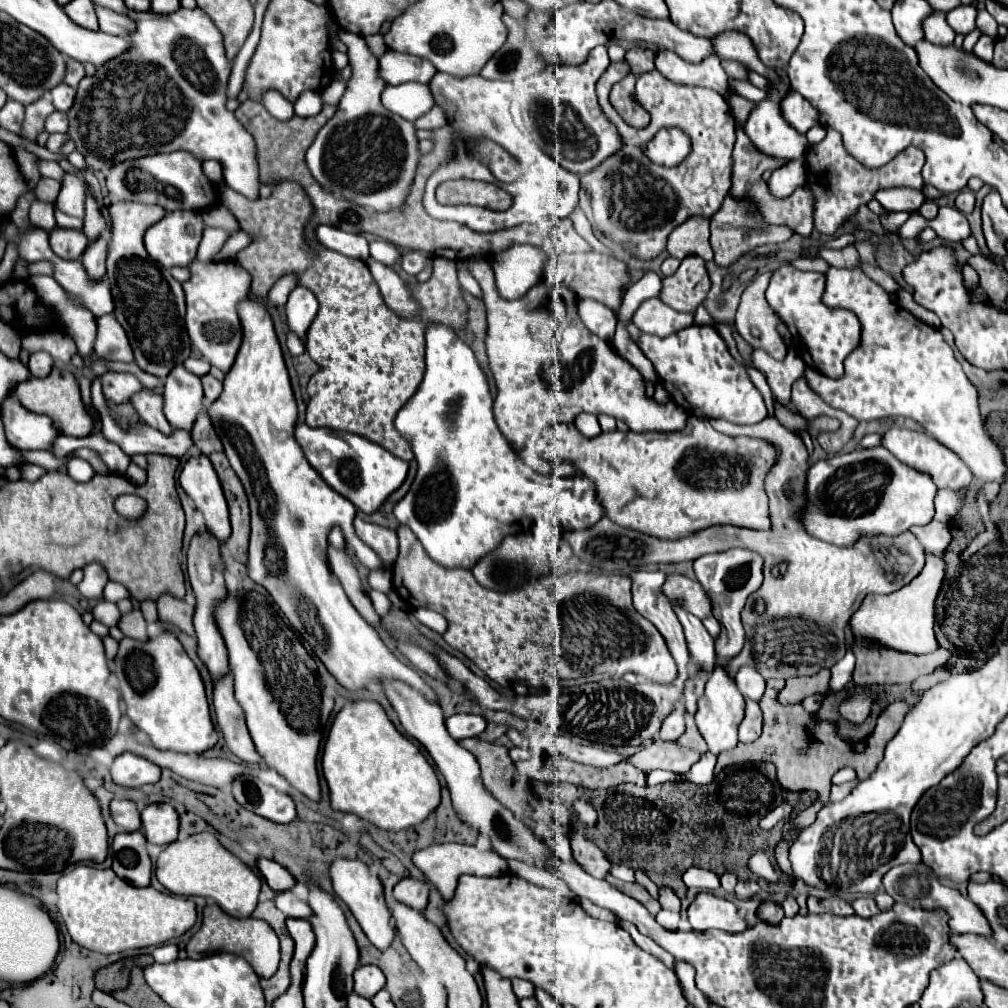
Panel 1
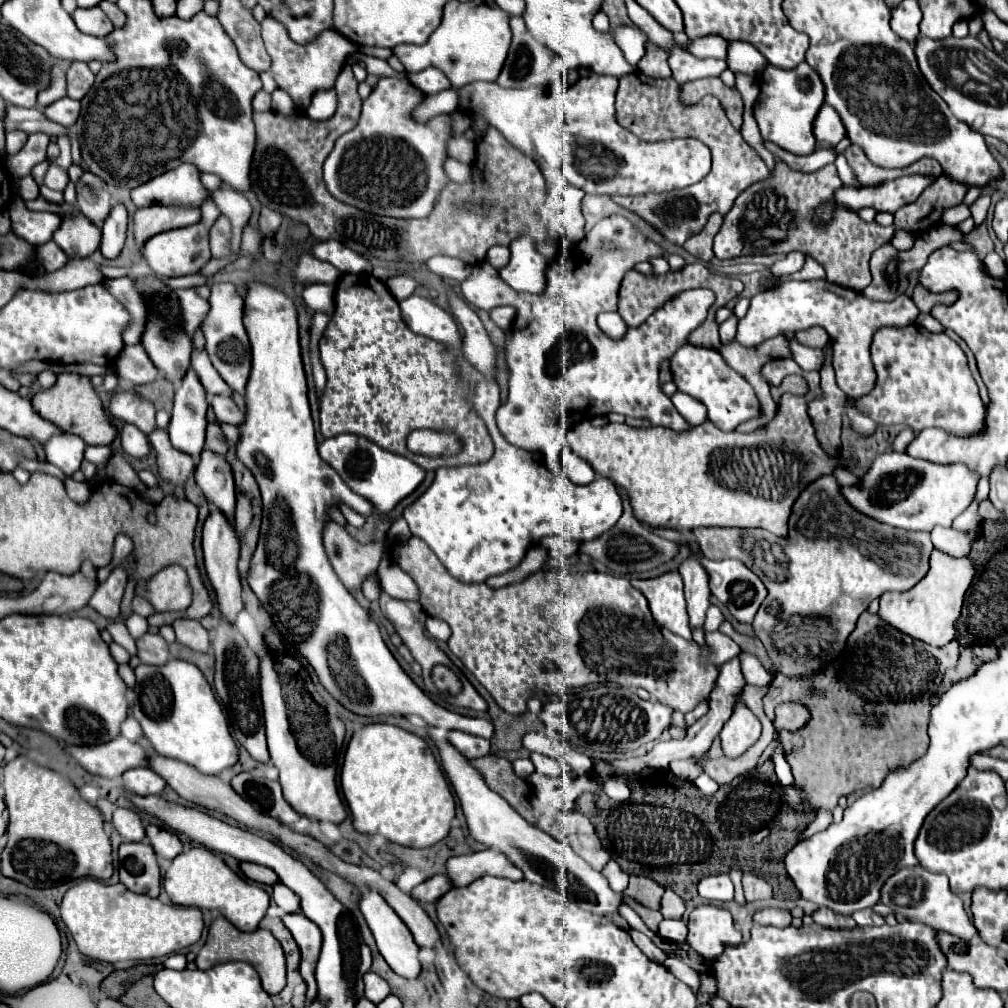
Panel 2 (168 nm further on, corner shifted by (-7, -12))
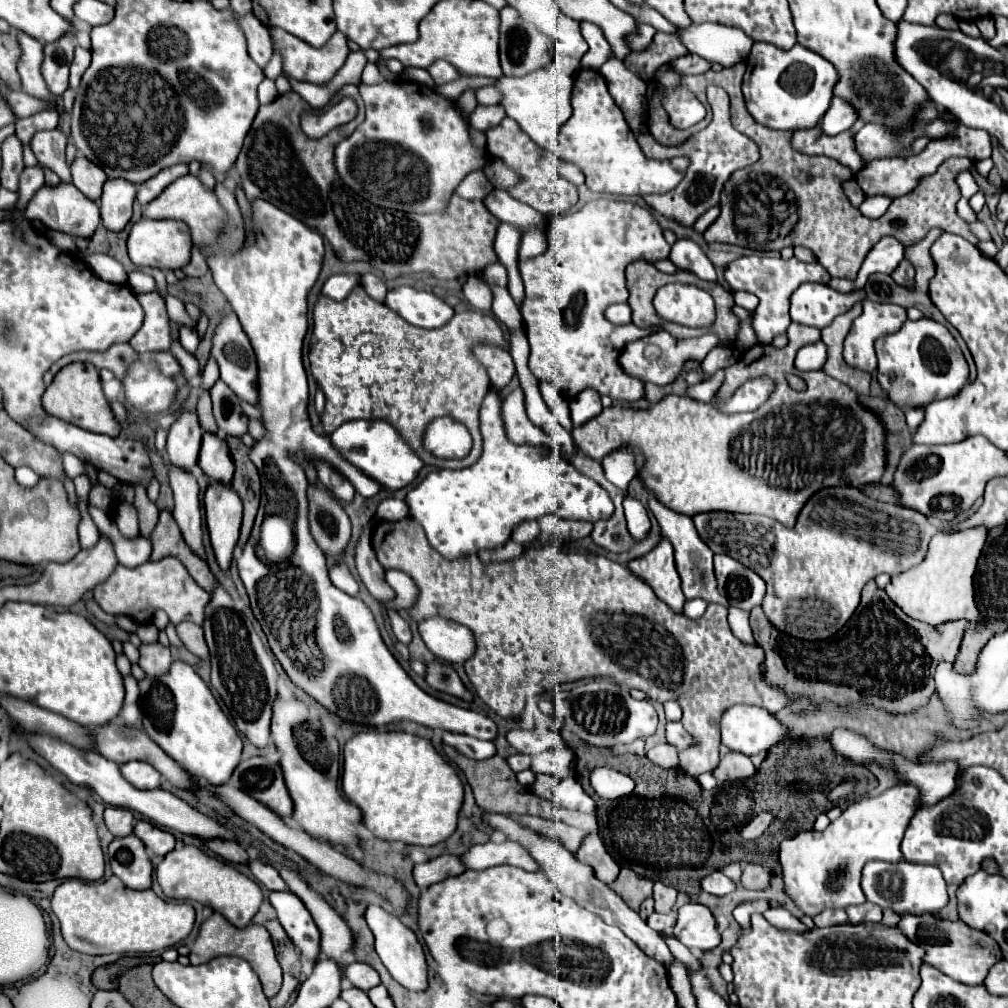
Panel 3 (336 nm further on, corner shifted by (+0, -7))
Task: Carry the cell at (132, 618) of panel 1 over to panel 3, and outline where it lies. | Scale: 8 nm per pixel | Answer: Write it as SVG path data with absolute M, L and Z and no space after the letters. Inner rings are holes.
M154 643L154 645L142 645L140 647L140 663L138 663L148 677L160 677L170 671L172 665L172 655L170 649Z

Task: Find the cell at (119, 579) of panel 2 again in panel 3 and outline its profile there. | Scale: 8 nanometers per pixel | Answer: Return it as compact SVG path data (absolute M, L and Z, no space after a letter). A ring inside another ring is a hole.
M164 557L160 561L148 561L138 567L118 565L108 581L94 587L94 599L102 611L110 615L126 615L138 625L148 625L154 619L154 611L164 609L172 623L192 621L202 625L204 607L210 601L210 595L190 577L186 567L176 557Z

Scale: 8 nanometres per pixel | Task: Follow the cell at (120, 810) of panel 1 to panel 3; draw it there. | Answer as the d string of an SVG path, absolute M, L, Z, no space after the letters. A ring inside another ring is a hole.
M106 807L104 811L104 823L108 827L108 831L116 837L122 835L130 835L134 829L134 817L130 811L122 809L122 807Z

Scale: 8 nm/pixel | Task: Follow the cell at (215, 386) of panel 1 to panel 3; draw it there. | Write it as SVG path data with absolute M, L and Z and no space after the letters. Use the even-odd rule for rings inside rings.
M222 379L214 383L210 395L218 429L232 437L242 437L244 433L248 433L248 417L242 413L240 399L234 395L234 391L230 391L230 387Z

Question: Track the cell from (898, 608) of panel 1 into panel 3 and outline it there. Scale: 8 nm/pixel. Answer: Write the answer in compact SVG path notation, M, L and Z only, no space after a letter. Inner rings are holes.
M984 525L970 527L958 533L936 533L928 545L924 561L904 573L894 575L892 581L884 587L888 597L906 615L934 627L956 619L978 621L980 609L974 597L974 575L986 537L988 529Z

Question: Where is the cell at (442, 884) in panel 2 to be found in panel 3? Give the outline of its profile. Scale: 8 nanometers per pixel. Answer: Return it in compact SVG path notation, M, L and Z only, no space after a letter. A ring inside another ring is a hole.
M446 853L446 855L432 859L432 861L416 865L414 867L414 881L420 889L424 889L424 887L430 887L432 883L438 883L446 877L452 877L452 875L458 875L464 871L466 871L466 865L462 863L462 857Z

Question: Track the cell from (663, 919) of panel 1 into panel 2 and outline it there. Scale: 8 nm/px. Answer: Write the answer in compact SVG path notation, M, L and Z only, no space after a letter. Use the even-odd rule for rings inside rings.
M663 920L659 926L659 936L671 942L685 942L687 924L683 924L681 920Z

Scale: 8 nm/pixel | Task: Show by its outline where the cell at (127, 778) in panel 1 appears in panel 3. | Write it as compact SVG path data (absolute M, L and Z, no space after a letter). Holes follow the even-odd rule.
M128 761L122 765L122 775L134 787L160 787L160 773L146 761Z

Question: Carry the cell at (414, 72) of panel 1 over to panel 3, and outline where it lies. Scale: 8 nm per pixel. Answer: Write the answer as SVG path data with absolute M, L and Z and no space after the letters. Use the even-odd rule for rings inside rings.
M438 61L438 63L432 63L428 67L428 73L434 77L436 85L444 85L444 83L450 83L450 81L456 81L460 77L458 69L452 67L450 63L446 61Z

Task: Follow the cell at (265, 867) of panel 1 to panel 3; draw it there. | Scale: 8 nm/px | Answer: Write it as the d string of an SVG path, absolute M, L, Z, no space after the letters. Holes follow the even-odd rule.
M204 839L202 843L226 861L232 861L232 863L246 863L248 861L246 849L236 841L230 841L230 839Z

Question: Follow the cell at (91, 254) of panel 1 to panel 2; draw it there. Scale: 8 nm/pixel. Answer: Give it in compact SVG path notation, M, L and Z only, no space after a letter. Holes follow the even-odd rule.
M115 204L109 218L103 224L103 238L101 238L101 254L107 260L115 260L123 248L125 232L127 232L127 210L123 204Z

